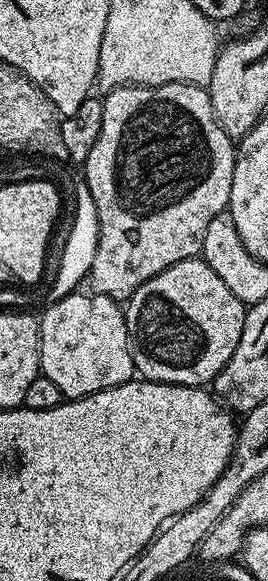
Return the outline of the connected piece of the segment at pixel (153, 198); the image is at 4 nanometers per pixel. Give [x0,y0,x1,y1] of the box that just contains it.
[84,84,236,302]

